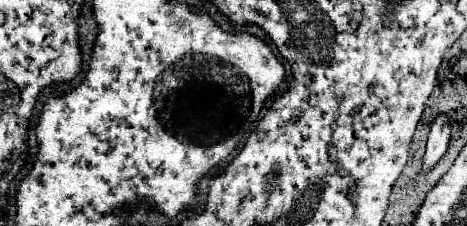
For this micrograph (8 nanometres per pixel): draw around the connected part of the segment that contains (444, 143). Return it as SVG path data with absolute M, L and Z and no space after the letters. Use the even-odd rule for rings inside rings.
M438 116L432 124L430 136L428 136L428 146L426 146L426 154L422 160L422 172L428 174L438 160L446 154L448 150L448 140L450 140L450 122L448 116Z

